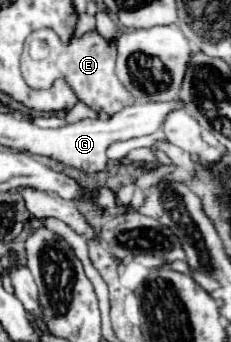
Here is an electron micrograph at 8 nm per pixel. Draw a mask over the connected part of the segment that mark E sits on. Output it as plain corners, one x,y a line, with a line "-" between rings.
39,29
25,41
21,55
21,73
31,89
49,89
57,77
65,77
77,97
93,111
113,115
127,105
133,105
131,93
119,83
115,75
115,41
105,41
97,33
87,33
81,39
73,37
67,45
51,29

